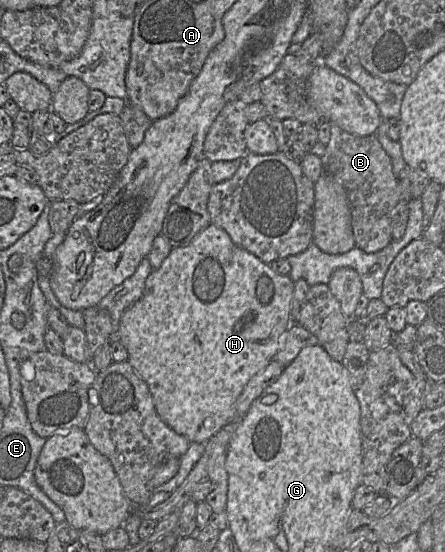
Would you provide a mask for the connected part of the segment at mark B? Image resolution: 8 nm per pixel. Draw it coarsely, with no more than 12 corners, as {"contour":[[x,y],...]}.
{"contour":[[330,123],[323,172],[347,192],[355,247],[392,241],[399,182],[376,135]]}

